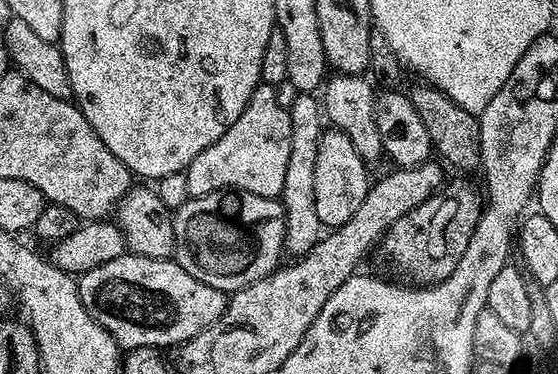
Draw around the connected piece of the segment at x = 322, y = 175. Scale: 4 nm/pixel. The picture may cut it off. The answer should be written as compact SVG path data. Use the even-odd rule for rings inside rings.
M323 129L316 152L316 216L320 216L323 227L342 226L355 214L356 208L360 208L372 185L372 178L366 175L366 170L368 164L343 130Z

